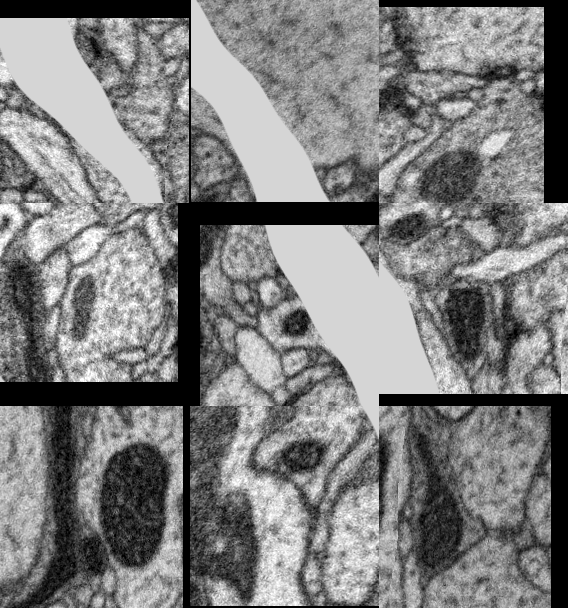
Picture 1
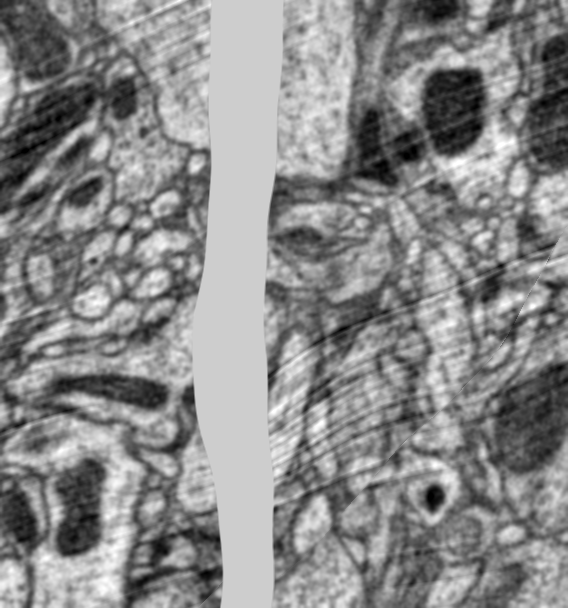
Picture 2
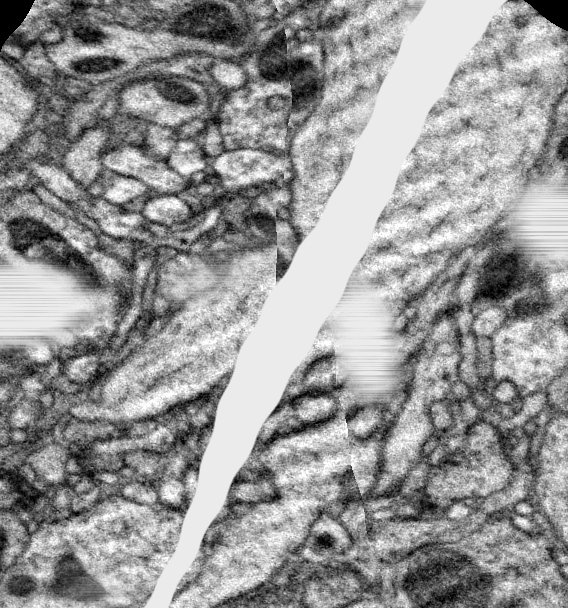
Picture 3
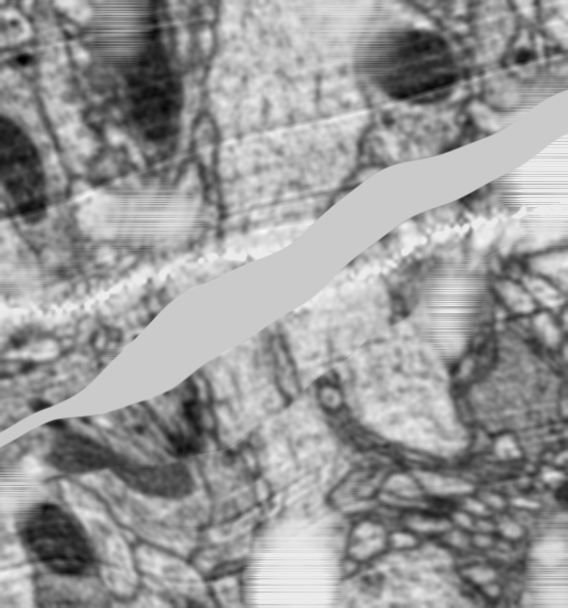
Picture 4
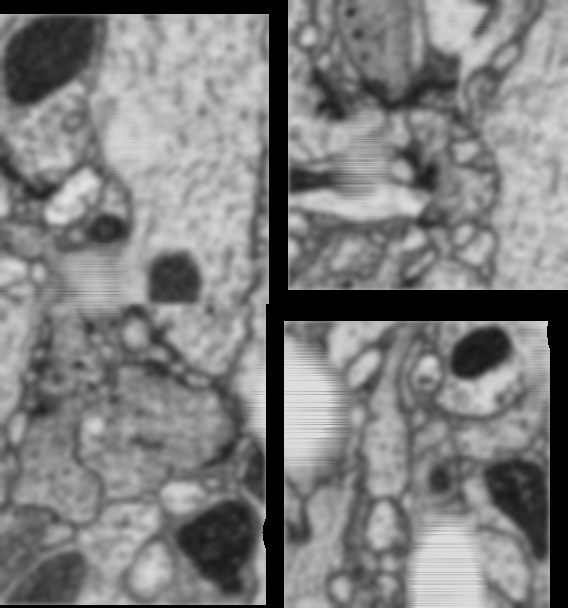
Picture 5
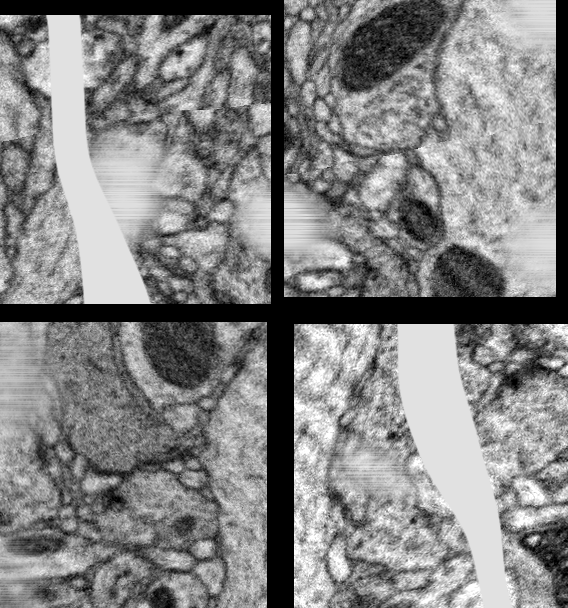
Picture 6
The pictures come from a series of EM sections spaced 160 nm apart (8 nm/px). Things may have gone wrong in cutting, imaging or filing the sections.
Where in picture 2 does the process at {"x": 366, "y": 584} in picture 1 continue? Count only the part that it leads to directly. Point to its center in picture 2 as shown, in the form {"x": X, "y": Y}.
{"x": 276, "y": 436}

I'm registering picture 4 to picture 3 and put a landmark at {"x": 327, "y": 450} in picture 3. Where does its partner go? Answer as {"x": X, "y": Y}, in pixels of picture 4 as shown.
{"x": 299, "y": 436}

